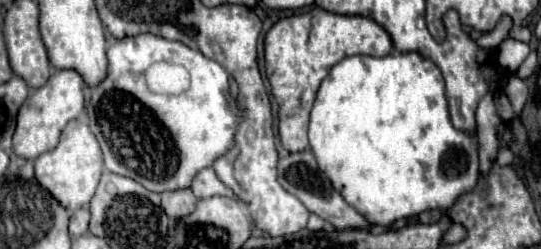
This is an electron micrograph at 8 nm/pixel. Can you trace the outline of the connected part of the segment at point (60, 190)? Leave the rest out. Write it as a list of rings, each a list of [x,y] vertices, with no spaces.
[[[75,119],[69,121],[61,133],[61,141],[55,149],[43,153],[35,161],[35,177],[37,181],[67,209],[79,209],[87,205],[97,189],[97,183],[103,173],[103,153],[99,149],[99,141],[91,133],[89,125]]]

